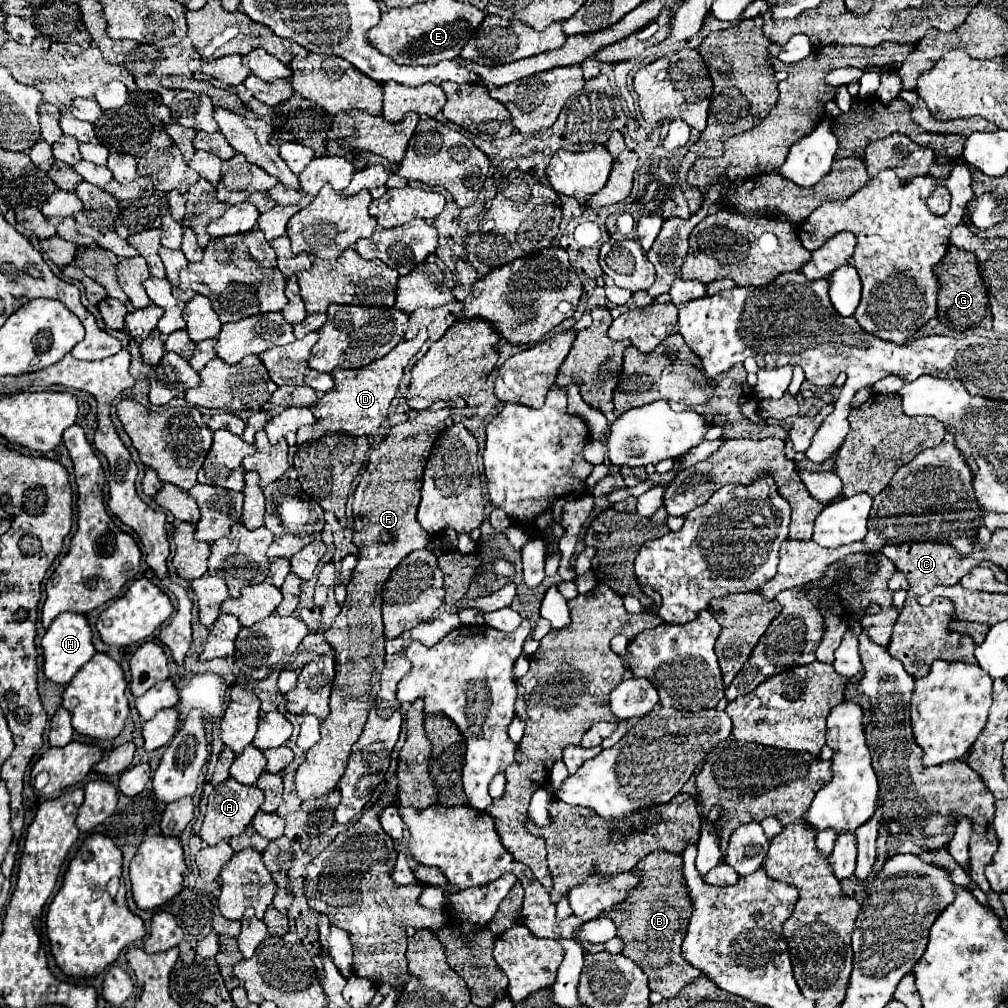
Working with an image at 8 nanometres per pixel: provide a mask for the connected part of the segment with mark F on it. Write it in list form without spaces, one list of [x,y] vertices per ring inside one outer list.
[[[437,409],[429,413],[421,413],[415,419],[407,419],[403,423],[397,423],[385,441],[371,451],[365,473],[361,475],[361,481],[353,493],[353,543],[359,549],[357,555],[357,565],[353,569],[353,577],[347,585],[347,599],[341,607],[341,613],[335,617],[331,627],[325,631],[325,641],[333,647],[335,651],[335,679],[331,687],[331,699],[329,699],[329,717],[321,723],[321,741],[315,743],[307,751],[307,759],[303,765],[299,765],[297,775],[295,775],[295,785],[297,785],[297,795],[305,799],[315,799],[331,793],[335,785],[339,783],[345,767],[347,767],[347,755],[351,751],[351,745],[355,739],[359,739],[363,725],[367,721],[367,711],[375,703],[375,695],[379,691],[379,671],[383,669],[383,659],[385,659],[385,635],[383,635],[383,621],[381,621],[381,589],[383,583],[387,581],[389,573],[405,559],[411,551],[425,549],[427,543],[433,539],[419,527],[417,521],[417,507],[421,501],[421,481],[423,481],[423,471],[427,465],[427,459],[431,455],[431,449],[435,445],[435,439],[439,433],[443,433],[449,425],[455,423],[453,417],[471,417],[475,411],[455,411],[455,409]]]

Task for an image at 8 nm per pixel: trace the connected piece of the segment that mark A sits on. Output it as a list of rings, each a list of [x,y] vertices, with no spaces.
[[[227,779],[223,783],[219,783],[211,795],[209,795],[209,803],[207,803],[207,815],[201,823],[199,835],[207,845],[215,845],[221,839],[231,839],[235,835],[241,835],[245,831],[245,827],[251,823],[253,815],[259,811],[263,803],[263,793],[253,787],[253,785],[241,785],[235,779]]]

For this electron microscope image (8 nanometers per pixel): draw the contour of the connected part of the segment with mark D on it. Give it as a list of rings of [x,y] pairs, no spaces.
[[[419,331],[415,339],[401,341],[391,353],[381,357],[379,361],[373,361],[359,369],[335,369],[331,371],[331,377],[335,381],[335,387],[327,391],[317,405],[313,407],[315,425],[301,427],[297,431],[297,445],[303,445],[309,439],[323,437],[327,433],[349,433],[349,435],[371,435],[375,433],[381,423],[387,419],[387,409],[391,399],[397,393],[399,381],[403,377],[403,369],[407,367],[409,359],[419,351],[419,347],[427,341],[427,333]]]

